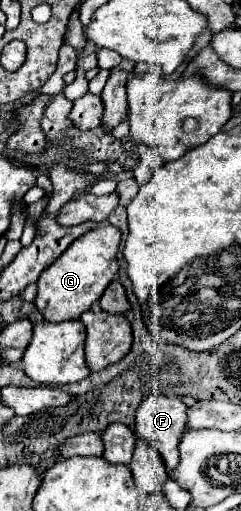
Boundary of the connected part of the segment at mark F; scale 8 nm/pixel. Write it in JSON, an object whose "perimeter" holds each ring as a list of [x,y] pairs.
{"perimeter":[[[155,392],[147,400],[143,400],[143,404],[137,408],[137,416],[135,418],[137,418],[135,420],[137,436],[147,440],[149,444],[153,444],[159,450],[159,454],[161,454],[165,466],[167,466],[169,476],[173,476],[173,472],[175,472],[175,468],[179,464],[177,446],[181,442],[181,436],[189,428],[187,426],[187,406],[185,406],[185,402],[179,400],[179,398],[169,398],[169,396],[163,396],[163,394]]]}

